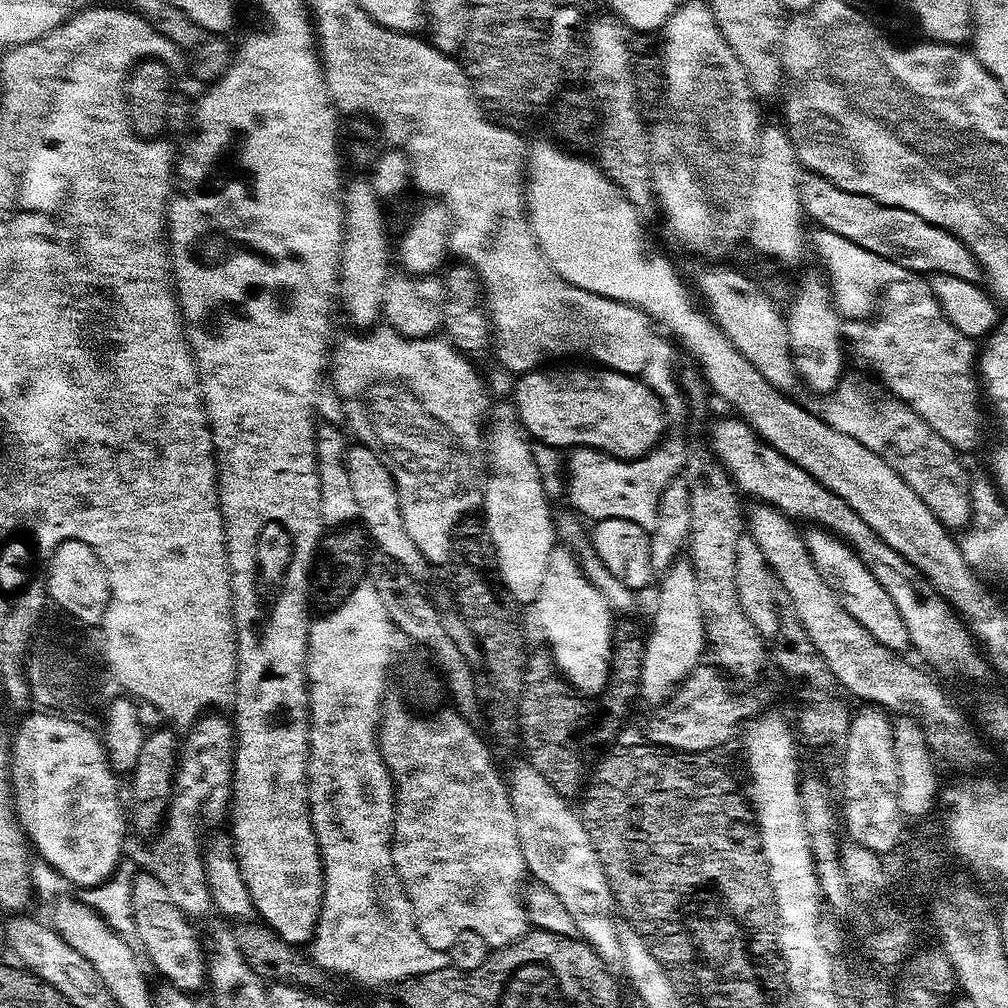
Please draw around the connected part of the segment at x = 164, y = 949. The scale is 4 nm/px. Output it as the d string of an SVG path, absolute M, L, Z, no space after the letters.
M147 870L137 871L136 877L134 878L134 886L132 887L132 917L134 918L134 926L136 927L136 931L134 933L135 939L140 939L140 944L144 947L144 952L148 955L148 960L153 964L154 967L157 968L158 971L161 972L163 979L167 981L167 983L173 984L174 986L178 986L178 990L182 990L183 992L191 992L193 994L199 993L199 988L202 989L206 984L206 948L200 945L200 940L196 937L196 932L192 929L193 921L189 919L188 916L184 914L182 910L178 908L174 904L173 899L170 898L169 891L166 890L164 886L162 886L162 882L158 880L158 878L154 877Z

